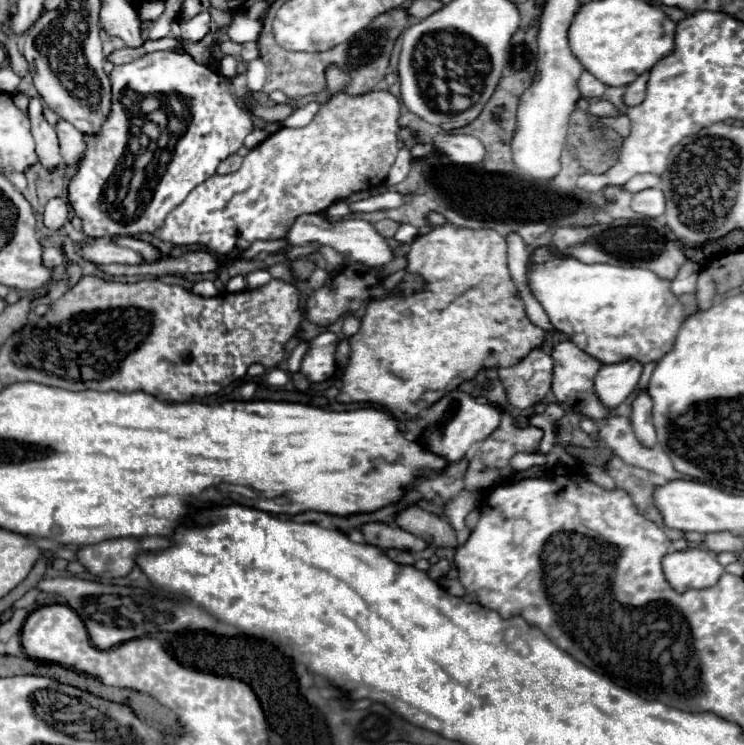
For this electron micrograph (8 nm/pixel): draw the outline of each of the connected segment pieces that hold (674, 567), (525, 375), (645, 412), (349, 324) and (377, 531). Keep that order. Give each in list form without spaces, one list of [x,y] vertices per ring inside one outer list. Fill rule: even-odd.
[[[687,549],[667,553],[663,571],[675,591],[689,591],[713,587],[723,575],[723,565],[705,549]]]
[[[531,349],[519,363],[501,367],[499,379],[509,393],[509,403],[517,409],[527,409],[551,389],[551,359],[543,349]]]
[[[641,391],[633,403],[631,425],[633,425],[633,431],[635,431],[635,435],[643,447],[655,447],[657,445],[657,435],[655,435],[653,417],[651,417],[651,399],[649,399],[647,391]]]
[[[349,315],[349,317],[345,317],[345,321],[343,321],[343,335],[345,335],[345,337],[351,337],[351,335],[355,335],[355,333],[359,331],[359,327],[361,327],[361,317]]]
[[[365,523],[359,527],[361,535],[367,543],[377,545],[381,549],[403,549],[403,551],[421,551],[427,543],[395,525],[389,523]]]

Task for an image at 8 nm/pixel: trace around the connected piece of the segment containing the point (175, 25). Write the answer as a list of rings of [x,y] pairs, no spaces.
[[[181,13],[173,19],[171,31],[177,39],[183,39],[187,43],[199,43],[203,41],[209,33],[213,33],[217,25],[209,17],[209,13],[197,13],[193,19],[185,19]]]

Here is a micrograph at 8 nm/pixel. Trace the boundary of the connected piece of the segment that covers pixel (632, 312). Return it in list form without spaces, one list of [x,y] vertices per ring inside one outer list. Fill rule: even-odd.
[[[539,247],[531,253],[527,271],[529,287],[537,301],[543,305],[553,327],[569,337],[581,351],[597,359],[599,363],[621,363],[635,359],[641,365],[659,361],[675,345],[677,331],[685,321],[685,309],[677,295],[671,291],[671,281],[659,279],[647,269],[629,269],[617,265],[587,265],[577,259],[559,259],[549,247]]]

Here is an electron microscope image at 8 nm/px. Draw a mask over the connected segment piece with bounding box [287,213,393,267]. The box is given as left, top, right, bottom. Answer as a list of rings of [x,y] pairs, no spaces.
[[[309,213],[309,215],[301,215],[297,217],[297,221],[293,223],[293,227],[287,233],[287,241],[291,245],[313,245],[313,243],[321,243],[321,245],[331,245],[335,247],[339,253],[343,253],[345,259],[349,261],[361,261],[365,265],[371,267],[379,267],[385,265],[389,261],[393,261],[393,249],[389,247],[387,239],[381,237],[375,229],[373,223],[365,221],[365,219],[357,219],[351,217],[347,221],[329,221],[319,213]]]

